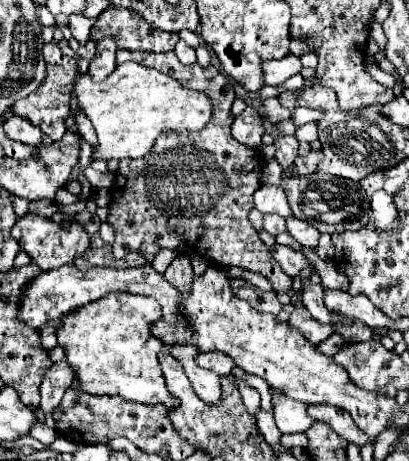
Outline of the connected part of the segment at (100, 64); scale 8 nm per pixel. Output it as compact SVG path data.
M112 35L98 41L96 59L90 61L90 71L88 71L94 81L102 81L114 71L114 67L116 67L116 51L118 51L118 41Z

